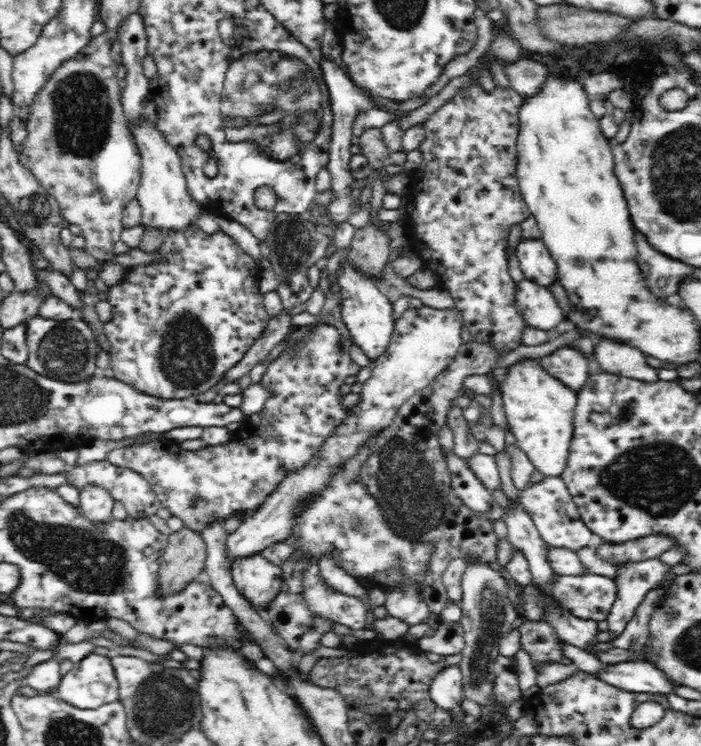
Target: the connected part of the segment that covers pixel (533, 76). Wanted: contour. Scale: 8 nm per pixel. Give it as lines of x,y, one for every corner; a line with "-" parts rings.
529,59
504,63
503,69
506,71
511,89
518,92
523,99
537,96
549,78
548,69
544,64

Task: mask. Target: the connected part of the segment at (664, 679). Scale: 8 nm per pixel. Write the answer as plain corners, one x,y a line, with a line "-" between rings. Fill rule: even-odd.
650,660
605,665
594,674
622,690
637,693
667,695
672,694
677,686
674,679

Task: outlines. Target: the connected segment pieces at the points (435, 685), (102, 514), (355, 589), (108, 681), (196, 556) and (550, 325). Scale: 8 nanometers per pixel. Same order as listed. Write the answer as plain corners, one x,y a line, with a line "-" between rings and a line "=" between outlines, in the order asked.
459,665
443,668
429,684
429,693
438,708
451,714
460,712
463,701
463,674
=
89,483
85,487
81,487
79,494
79,508
92,522
106,524
112,518
115,500
103,486
=
320,558
316,564
319,567
319,574
325,579
324,582
332,587
332,590
358,599
366,594
367,588
347,574
337,564
335,558
=
89,654
62,675
56,696
79,709
96,709
118,701
119,684
111,655
=
184,526
169,536
159,565
161,595
166,591
176,592
187,585
194,588
194,580
203,570
207,547
198,531
=
524,278
517,283
516,293
520,313
532,328
541,330
540,337
553,332
554,327
566,318
548,287

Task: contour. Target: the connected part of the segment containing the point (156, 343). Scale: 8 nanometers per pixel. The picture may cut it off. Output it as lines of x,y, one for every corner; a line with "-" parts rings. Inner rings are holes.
191,225
190,228
184,230
165,231
165,238
166,244
162,246
161,251
156,251
158,255
162,255
160,262
150,262
150,264
129,268
122,282
109,287
107,290
107,301
112,305
113,310
110,320
103,324
103,332
109,344
110,359
112,359
108,374
115,379
128,383
148,396
165,398
166,400
188,399
194,394
210,390
212,386
214,387
216,383
220,382
226,370
232,368
232,365
235,365
243,357
243,354
250,350
250,346
260,338
260,335
266,330
271,316
265,309
263,294
258,289
259,263
244,252
224,231
220,230
214,234
208,234
198,225

